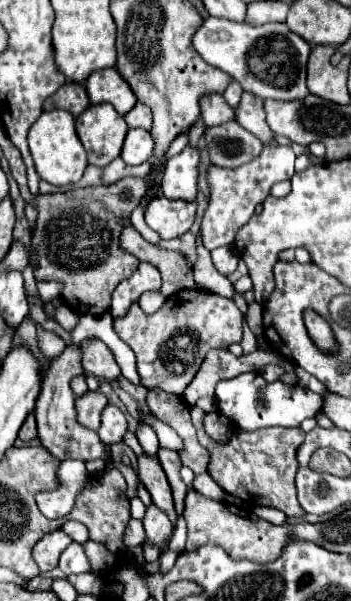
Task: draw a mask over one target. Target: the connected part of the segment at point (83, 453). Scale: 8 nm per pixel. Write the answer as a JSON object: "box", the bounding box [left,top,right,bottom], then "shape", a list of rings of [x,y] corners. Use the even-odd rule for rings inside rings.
{"box":[35,344,105,462],"shape":[[[77,344],[77,346],[67,346],[63,350],[63,354],[57,360],[51,362],[51,366],[47,368],[47,374],[43,378],[41,394],[39,394],[37,404],[35,404],[35,418],[37,418],[37,428],[39,428],[39,440],[45,446],[45,450],[57,460],[65,460],[65,458],[83,460],[83,462],[95,460],[95,458],[105,460],[105,448],[103,448],[97,432],[77,424],[75,394],[71,392],[69,382],[71,382],[73,376],[81,376],[83,374],[81,356],[83,356],[83,350],[81,350],[81,344]]]}

